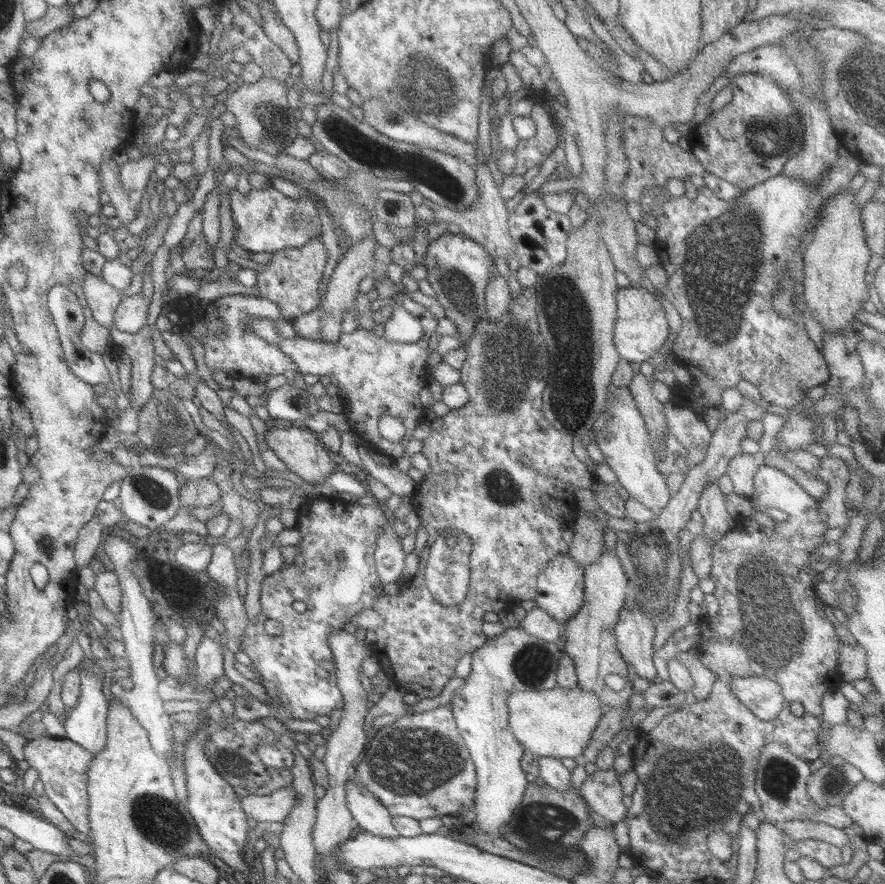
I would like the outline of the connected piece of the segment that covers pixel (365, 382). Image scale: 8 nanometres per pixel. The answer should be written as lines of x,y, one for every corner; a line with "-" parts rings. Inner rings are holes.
403,293
393,294
393,302
405,309
418,319
422,326
422,336
412,344
398,344
397,342
389,342
381,336
373,334
373,328
369,331
355,330
350,334
340,334
336,342
330,343
326,341
308,340
301,337
290,337
289,339
281,339
276,336
275,324
271,320
265,318
257,318
257,320
247,320
250,332
257,334
262,340
265,340
272,346
277,346
280,352
293,360
297,374
313,375
313,376
335,376
337,385
335,388
343,391
343,416
349,423
349,431
361,435
367,445
373,446
381,452
382,455
394,460
402,456
404,446
412,439
412,432
420,422
427,419
425,416
426,409
419,403
418,392
421,388
427,386
429,380
426,375
425,362
428,356
428,339
431,337
433,330
437,327
437,319
429,313
427,309
409,299
-
381,415
389,415
398,418
405,427
405,436
401,442
387,442
379,436
377,432
377,418

